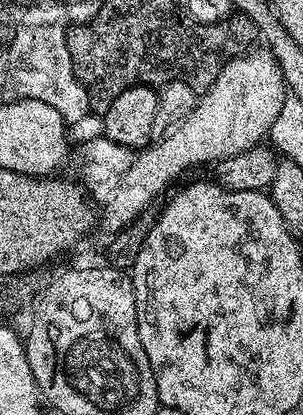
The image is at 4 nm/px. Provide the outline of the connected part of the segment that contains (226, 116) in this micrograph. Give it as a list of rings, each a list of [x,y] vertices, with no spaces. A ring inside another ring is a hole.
[[[267,48],[246,51],[228,61],[219,71],[215,83],[198,96],[195,111],[191,111],[191,115],[161,141],[150,144],[134,156],[131,171],[127,171],[123,183],[119,183],[119,191],[115,191],[102,213],[100,210],[100,228],[102,225],[110,235],[120,233],[150,208],[153,200],[172,181],[180,182],[188,169],[208,161],[222,161],[262,144],[268,138],[271,123],[275,123],[275,115],[279,115],[286,96],[281,69]]]

